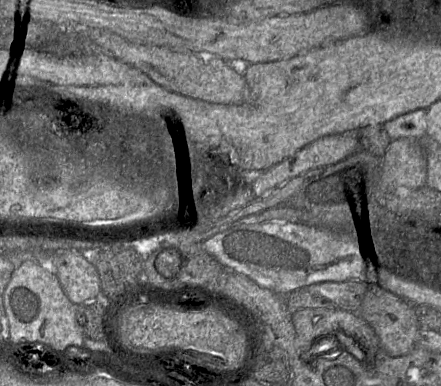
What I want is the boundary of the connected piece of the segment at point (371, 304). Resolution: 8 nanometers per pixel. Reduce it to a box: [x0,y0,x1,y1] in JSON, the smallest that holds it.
[358,286,420,356]

